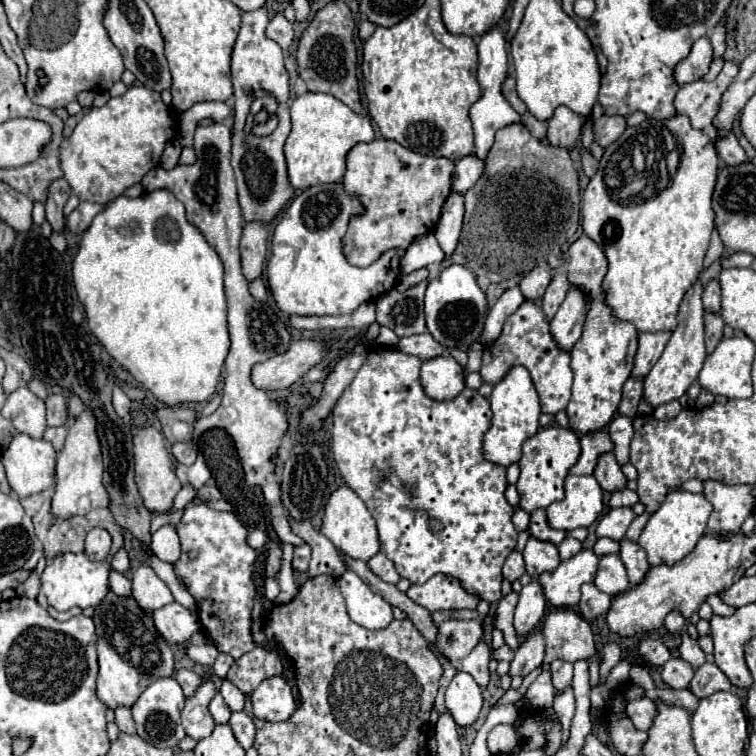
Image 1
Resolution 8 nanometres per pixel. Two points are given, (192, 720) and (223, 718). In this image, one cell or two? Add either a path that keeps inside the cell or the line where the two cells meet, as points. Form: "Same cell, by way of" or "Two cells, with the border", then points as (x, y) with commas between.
Two cells, with the border (216, 725), (213, 716), (209, 712), (209, 704), (219, 693)

